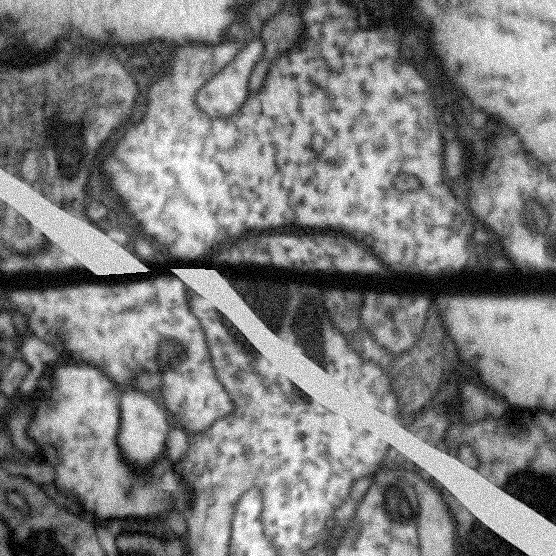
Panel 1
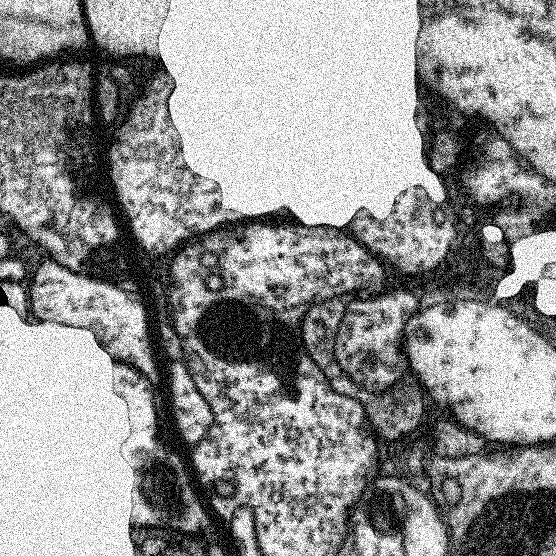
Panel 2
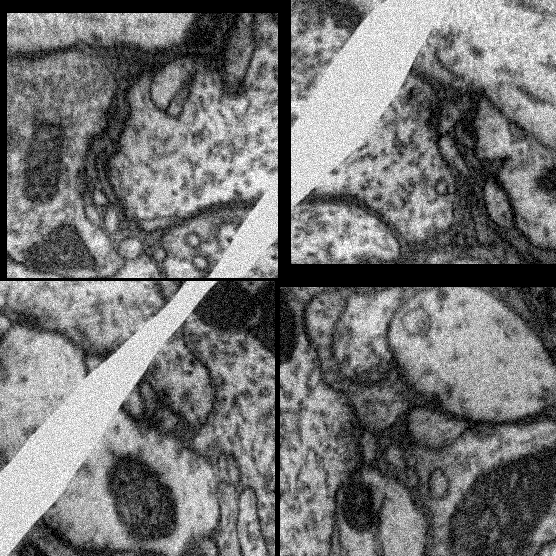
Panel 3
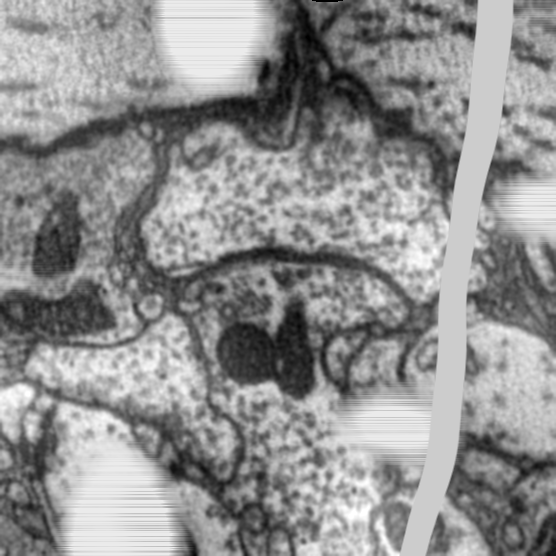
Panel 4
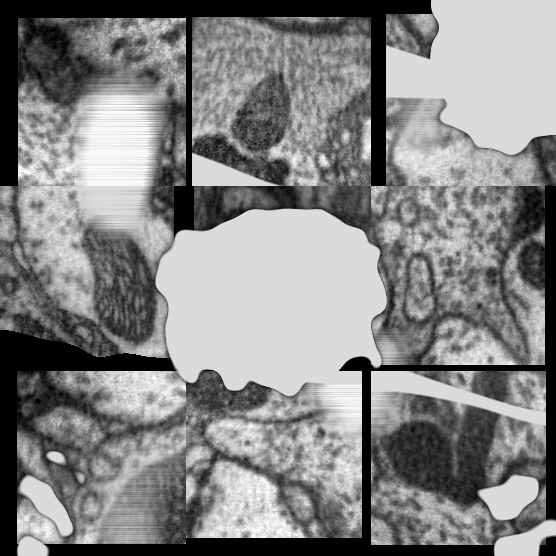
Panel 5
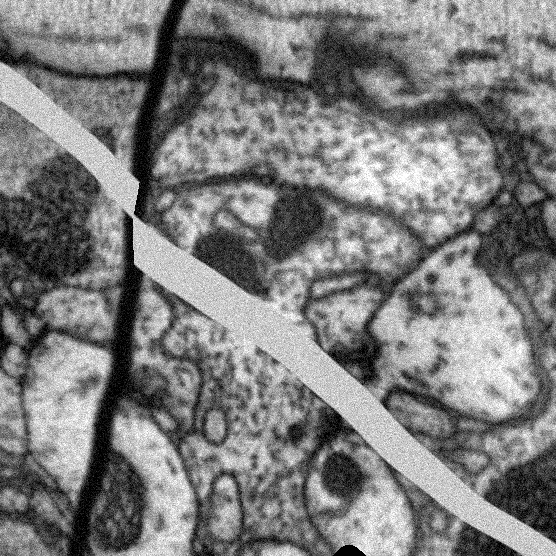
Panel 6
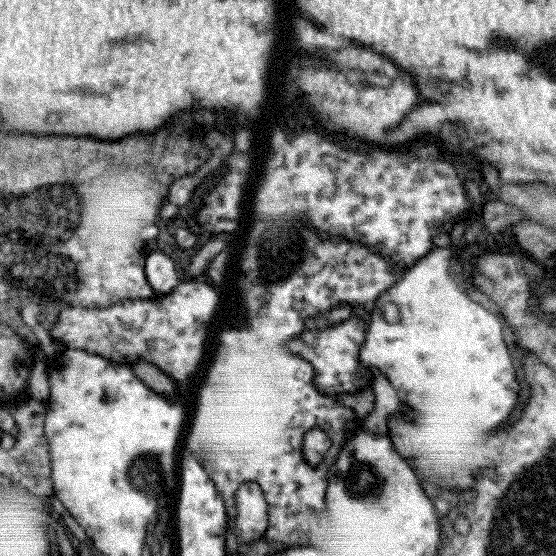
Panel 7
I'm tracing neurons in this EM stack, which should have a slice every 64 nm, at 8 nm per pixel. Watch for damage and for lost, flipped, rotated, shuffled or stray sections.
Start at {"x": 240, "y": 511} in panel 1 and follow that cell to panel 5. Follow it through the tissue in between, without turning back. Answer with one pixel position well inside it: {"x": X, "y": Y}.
{"x": 421, "y": 303}

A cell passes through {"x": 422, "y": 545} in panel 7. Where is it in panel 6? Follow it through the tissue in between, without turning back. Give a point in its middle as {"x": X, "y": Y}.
{"x": 369, "y": 523}

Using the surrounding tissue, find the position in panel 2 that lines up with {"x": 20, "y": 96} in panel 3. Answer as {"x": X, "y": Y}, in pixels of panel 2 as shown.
{"x": 55, "y": 112}

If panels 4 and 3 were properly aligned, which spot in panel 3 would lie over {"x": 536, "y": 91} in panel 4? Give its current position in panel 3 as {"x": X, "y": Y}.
{"x": 504, "y": 29}

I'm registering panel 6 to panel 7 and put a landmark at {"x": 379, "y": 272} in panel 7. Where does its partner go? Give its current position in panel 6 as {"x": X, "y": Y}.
{"x": 406, "y": 247}

